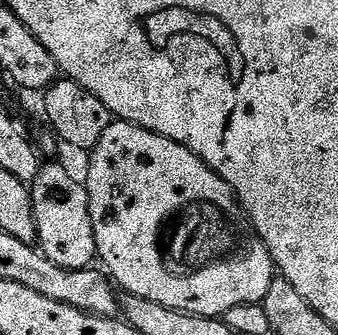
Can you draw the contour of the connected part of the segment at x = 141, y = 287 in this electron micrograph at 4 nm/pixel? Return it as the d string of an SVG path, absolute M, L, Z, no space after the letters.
M114 120L110 124L110 128L106 128L106 132L102 132L102 140L98 140L98 144L90 152L89 158L92 159L88 162L86 185L96 252L99 261L101 263L104 261L103 269L107 271L111 281L121 291L146 300L154 300L154 304L162 304L166 308L177 310L183 314L193 314L203 318L220 318L226 312L230 312L230 308L238 308L238 304L263 303L266 292L270 292L270 284L274 277L274 263L270 252L251 225L245 224L243 221L241 221L242 223L232 222L232 217L238 214L238 206L234 201L232 191L201 158L194 156L194 152L190 152L190 148L182 148L182 144L178 144L166 136L158 136L141 126Z

